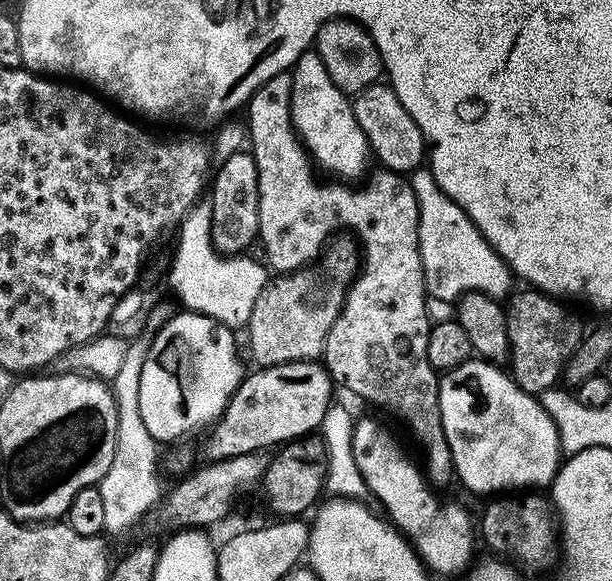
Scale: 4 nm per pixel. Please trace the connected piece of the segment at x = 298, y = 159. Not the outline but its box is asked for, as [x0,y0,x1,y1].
[245,73,453,489]

